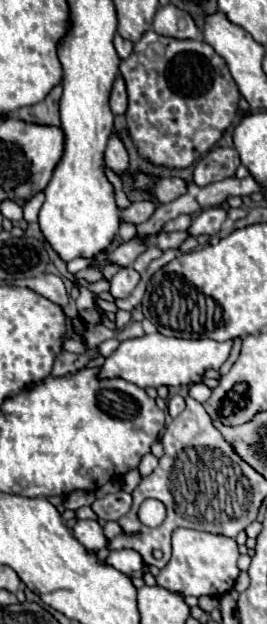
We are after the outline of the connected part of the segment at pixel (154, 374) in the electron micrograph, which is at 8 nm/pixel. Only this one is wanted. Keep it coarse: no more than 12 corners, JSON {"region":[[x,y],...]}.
{"region":[[160,333],[122,341],[100,377],[138,387],[198,383],[232,341]]}

